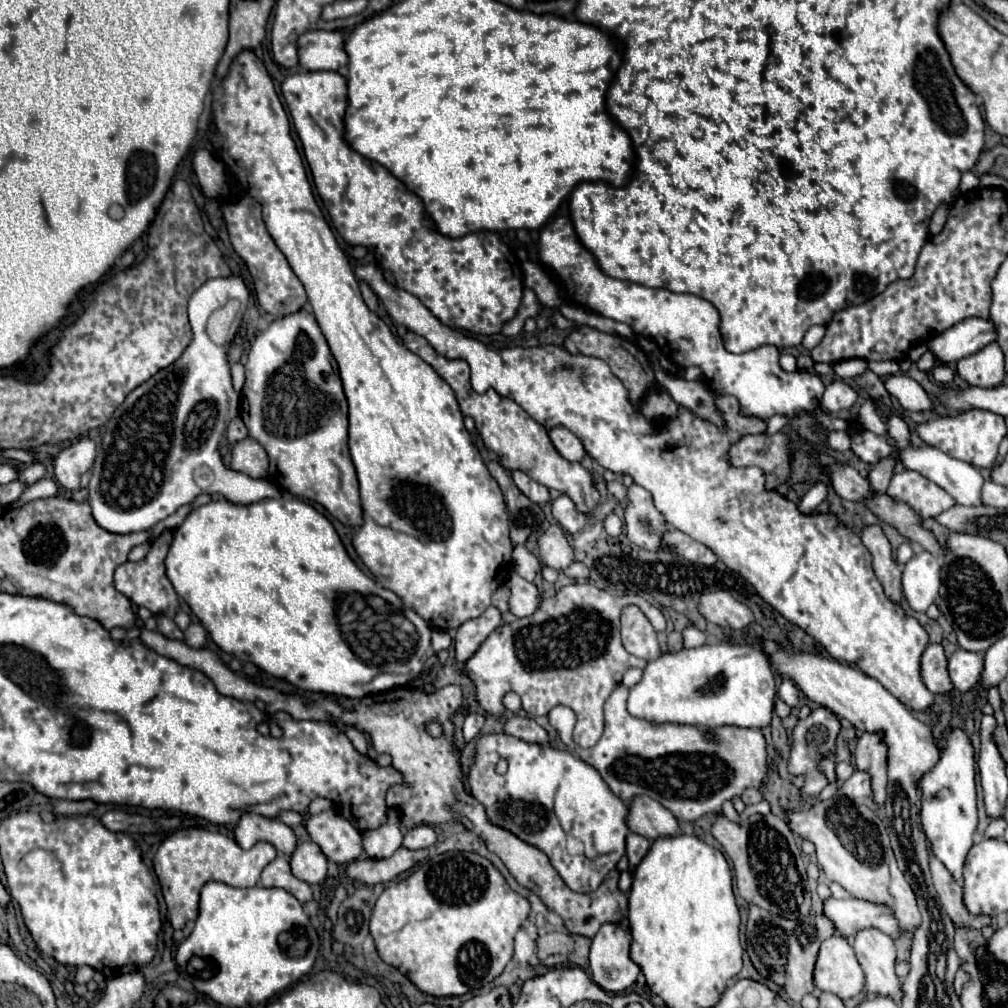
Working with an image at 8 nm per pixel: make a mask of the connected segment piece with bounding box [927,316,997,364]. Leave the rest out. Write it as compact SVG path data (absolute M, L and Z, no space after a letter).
M967 318L961 324L949 328L941 336L935 336L927 342L929 350L935 354L937 360L945 364L953 364L969 354L975 354L989 342L997 340L997 328L991 318Z

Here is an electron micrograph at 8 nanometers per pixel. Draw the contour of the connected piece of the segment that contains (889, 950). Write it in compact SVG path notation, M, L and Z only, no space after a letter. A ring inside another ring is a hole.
M869 928L857 932L853 950L865 972L865 990L869 990L869 994L889 996L901 1004L903 988L899 976L895 974L895 942L883 932Z

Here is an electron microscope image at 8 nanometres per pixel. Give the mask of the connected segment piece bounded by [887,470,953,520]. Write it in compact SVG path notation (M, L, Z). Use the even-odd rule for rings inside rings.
M913 470L895 474L887 494L895 500L905 500L923 520L933 518L953 506L953 498L943 488L937 488L937 484Z

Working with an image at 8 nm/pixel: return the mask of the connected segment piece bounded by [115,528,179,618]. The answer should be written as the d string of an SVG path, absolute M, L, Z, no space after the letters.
M173 528L165 530L159 538L155 538L151 542L151 550L143 560L139 560L139 562L123 562L123 564L119 564L115 568L115 588L121 594L125 594L137 606L149 608L155 616L163 614L163 616L169 616L169 618L173 618L175 612L179 610L179 596L173 590L173 586L171 586L171 582L167 578L167 572L165 572L165 558L167 558L167 552L171 548L171 542L173 542Z

